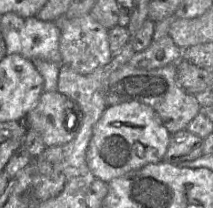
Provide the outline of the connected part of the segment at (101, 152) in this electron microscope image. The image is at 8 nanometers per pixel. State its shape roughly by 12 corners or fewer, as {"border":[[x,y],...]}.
{"border":[[140,102],[105,109],[86,161],[109,183],[164,161],[170,133]]}

